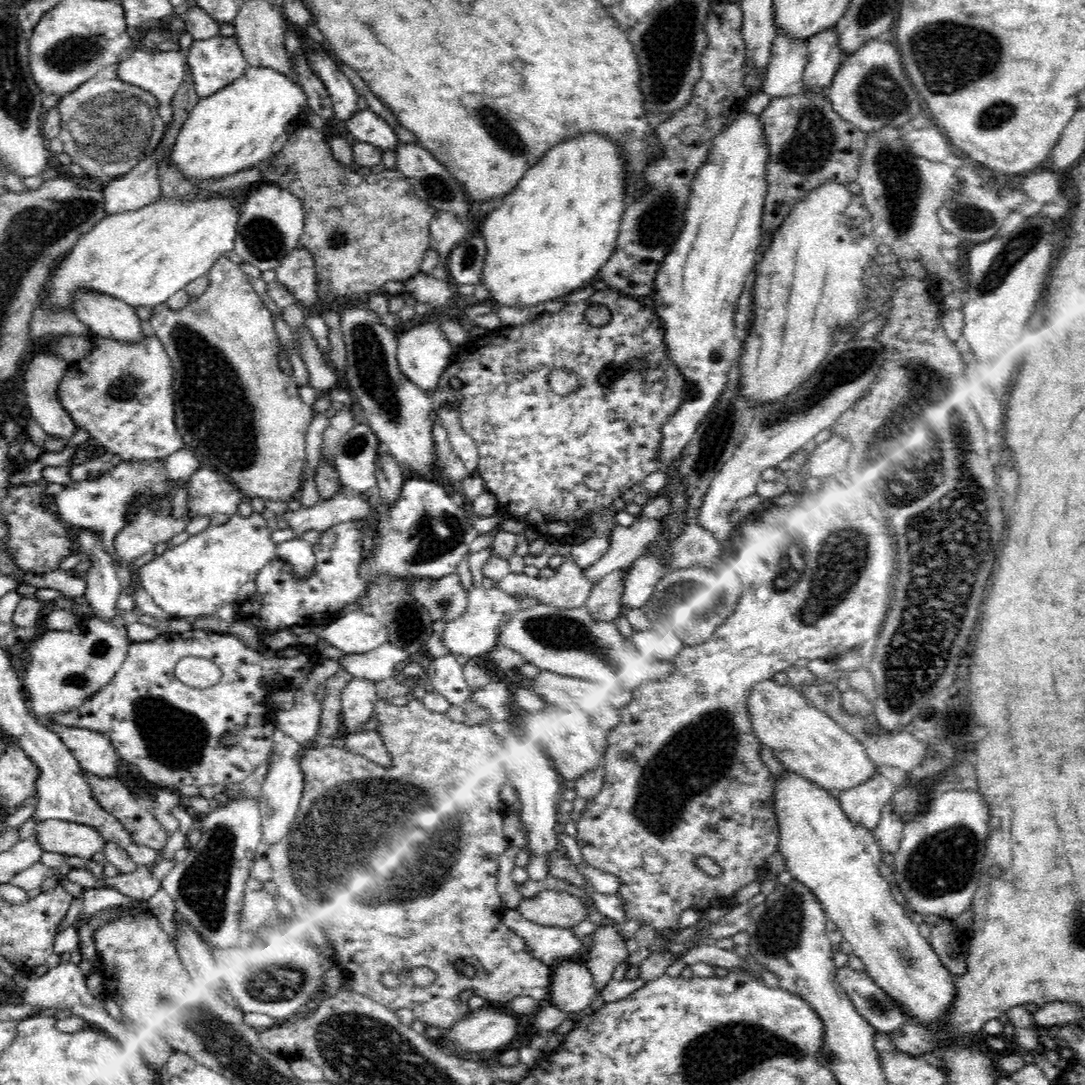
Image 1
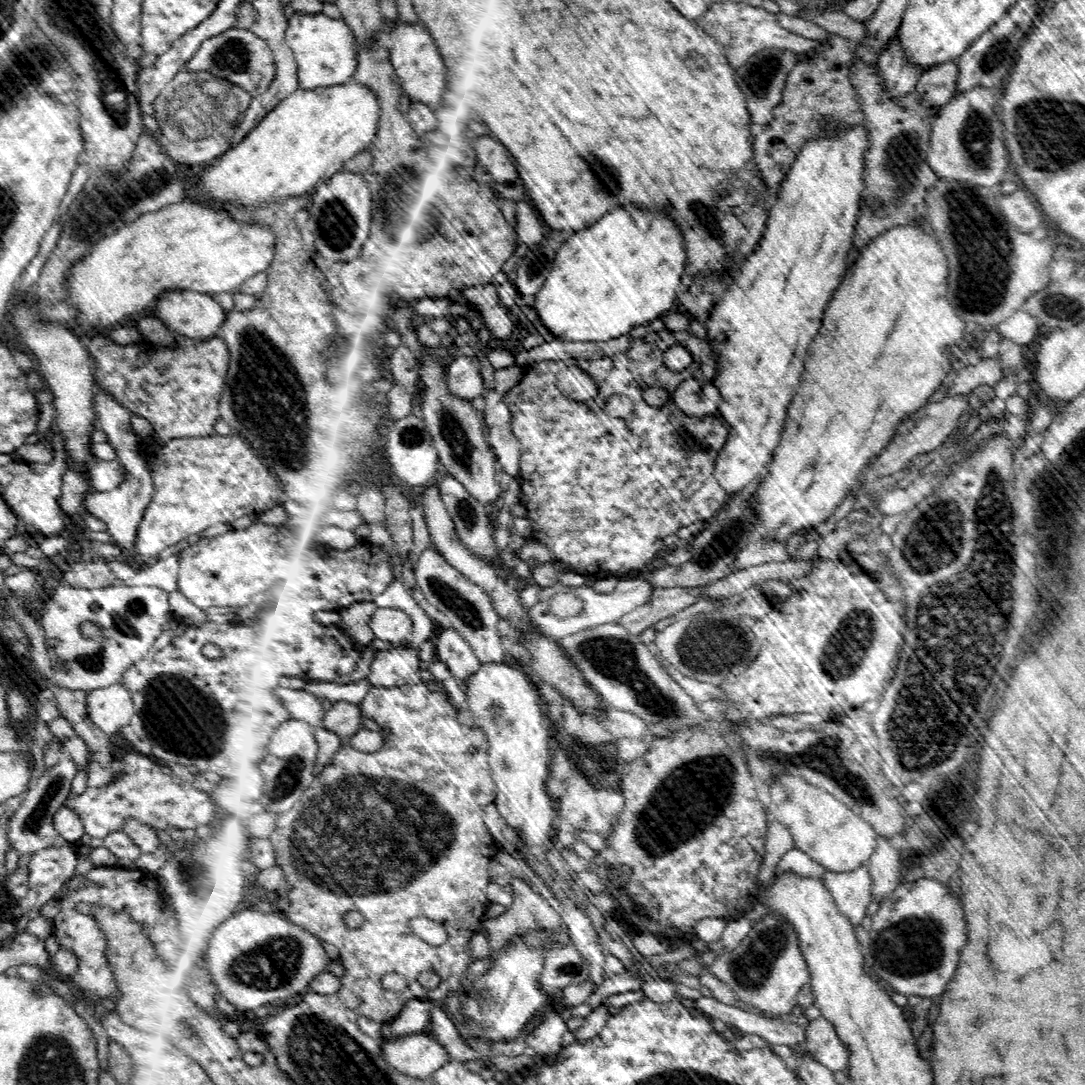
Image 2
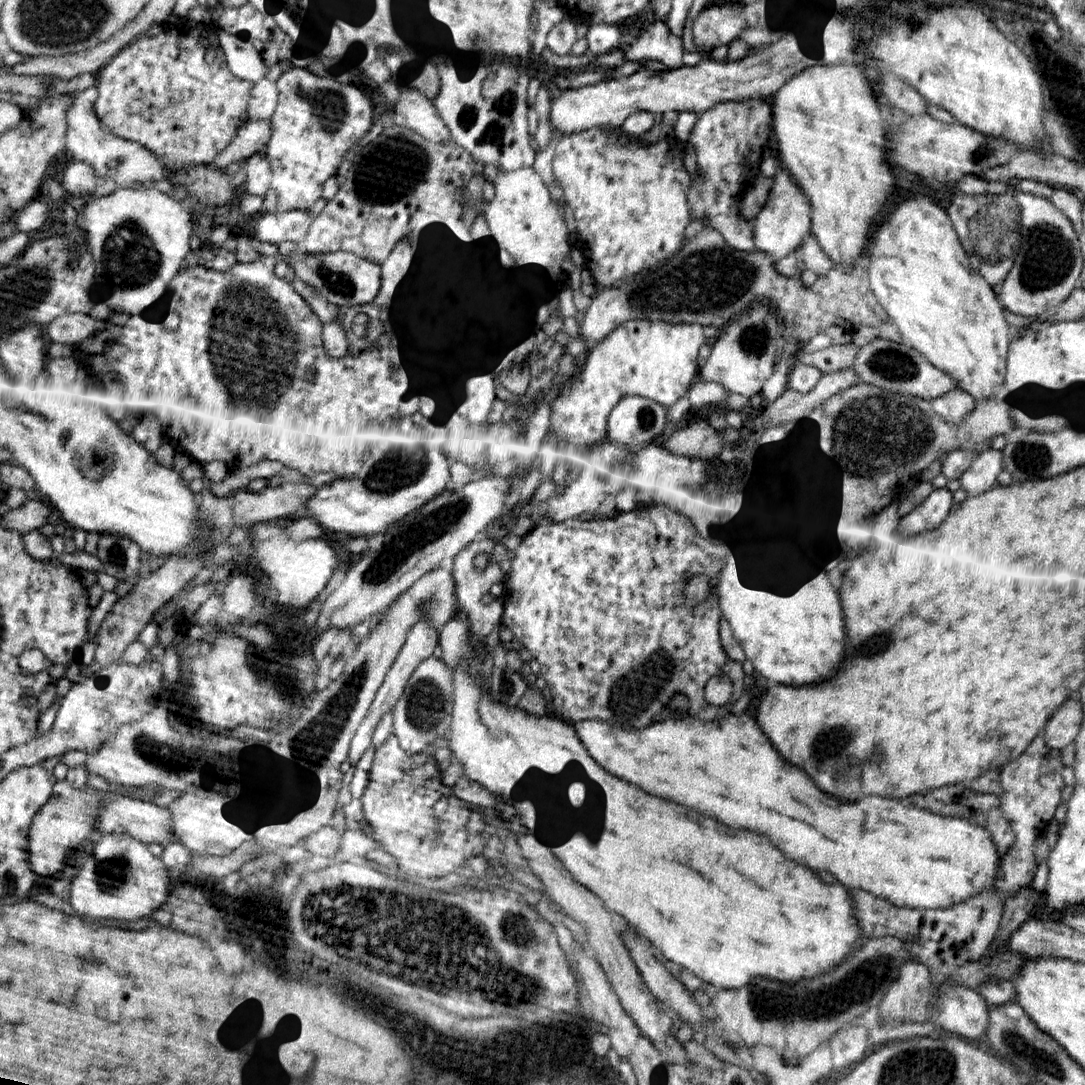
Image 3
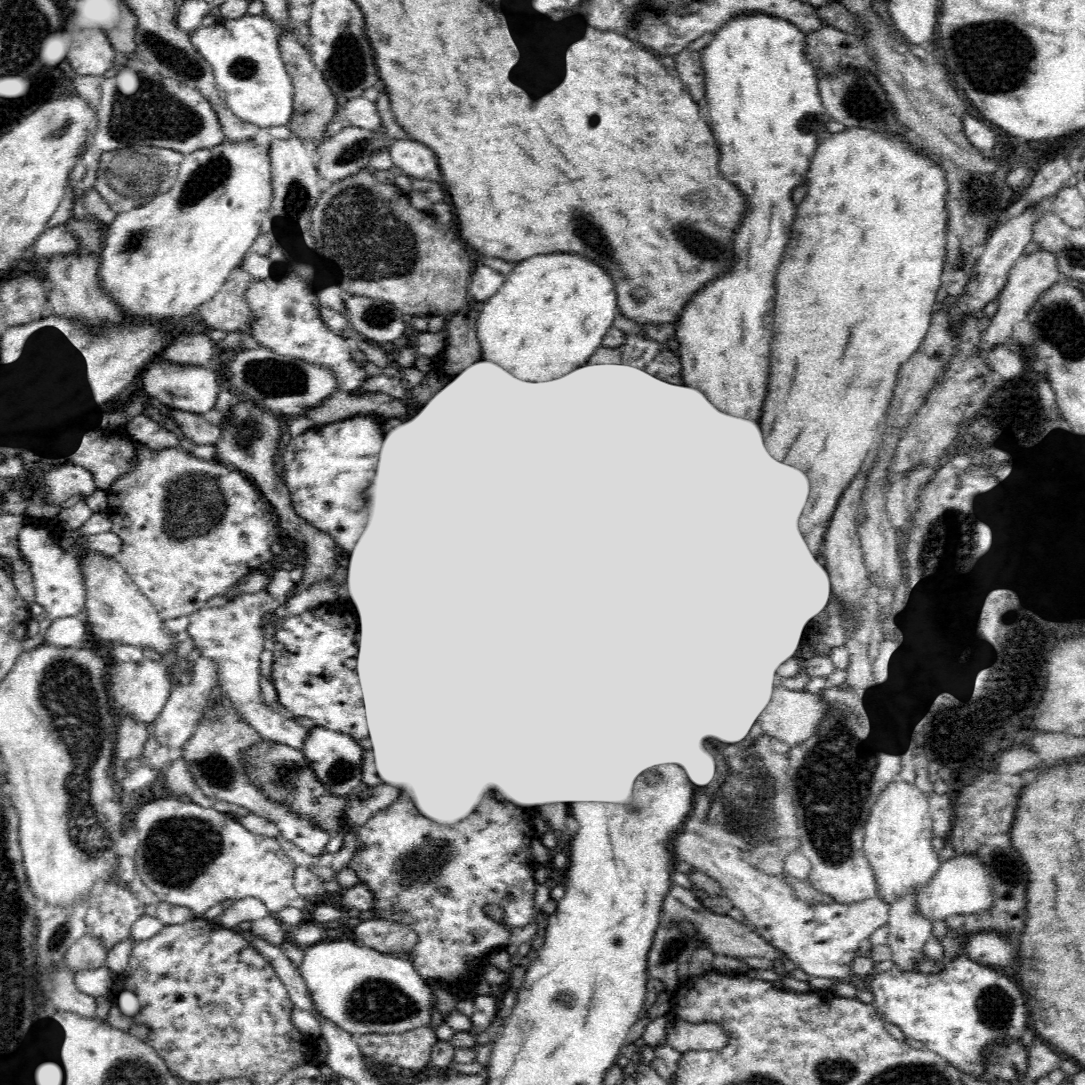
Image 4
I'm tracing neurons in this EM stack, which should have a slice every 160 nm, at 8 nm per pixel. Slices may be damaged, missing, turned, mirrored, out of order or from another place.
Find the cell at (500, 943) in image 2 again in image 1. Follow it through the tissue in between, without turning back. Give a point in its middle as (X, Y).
(551, 908)

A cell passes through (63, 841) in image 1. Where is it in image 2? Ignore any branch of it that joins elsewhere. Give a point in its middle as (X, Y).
(144, 793)

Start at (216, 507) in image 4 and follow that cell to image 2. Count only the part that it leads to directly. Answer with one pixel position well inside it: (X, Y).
(199, 481)

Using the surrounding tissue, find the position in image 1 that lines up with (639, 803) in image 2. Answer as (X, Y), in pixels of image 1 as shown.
(646, 765)

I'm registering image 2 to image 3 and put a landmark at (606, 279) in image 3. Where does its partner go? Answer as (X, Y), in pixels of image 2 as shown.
(274, 498)

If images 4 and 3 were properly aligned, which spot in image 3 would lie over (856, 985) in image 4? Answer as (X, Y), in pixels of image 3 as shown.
(47, 748)

